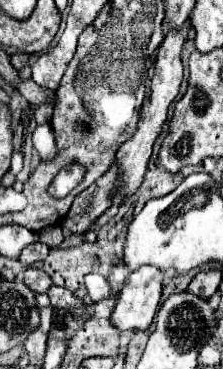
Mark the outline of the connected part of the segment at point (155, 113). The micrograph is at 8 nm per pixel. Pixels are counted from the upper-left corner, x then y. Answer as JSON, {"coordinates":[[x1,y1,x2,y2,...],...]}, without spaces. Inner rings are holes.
{"coordinates":[[190,20,184,22,184,26,180,28,172,28,164,42,160,44,158,48,158,58,156,58,156,64,154,64,154,76,150,80,150,96,148,96,148,102,142,106,140,110,140,120,138,120,138,128,136,132,132,134,132,138,128,138,118,154,116,154,116,160,120,164,120,170,122,170,122,176,120,176,120,194,124,196,130,196,134,194,134,190,138,190,138,186,142,184,142,178,144,178,144,172,146,172,146,166,148,166,148,160,150,160,150,154,152,154,152,146,156,142,156,138,160,136,162,132,162,126,166,122,166,114,168,114,168,108,172,104,172,100,178,96,180,92,180,82,184,78,184,68,182,68,182,46,188,38,188,32,190,32,192,24]]}

